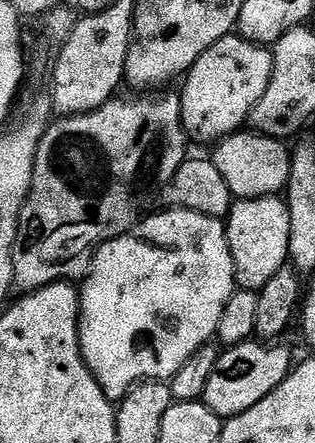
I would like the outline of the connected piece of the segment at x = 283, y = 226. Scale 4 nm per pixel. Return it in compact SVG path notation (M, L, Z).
M281 195L261 196L251 200L235 199L230 215L225 217L226 237L230 243L230 253L234 263L234 278L239 289L258 293L280 271L287 267L290 259L290 223L288 206Z

